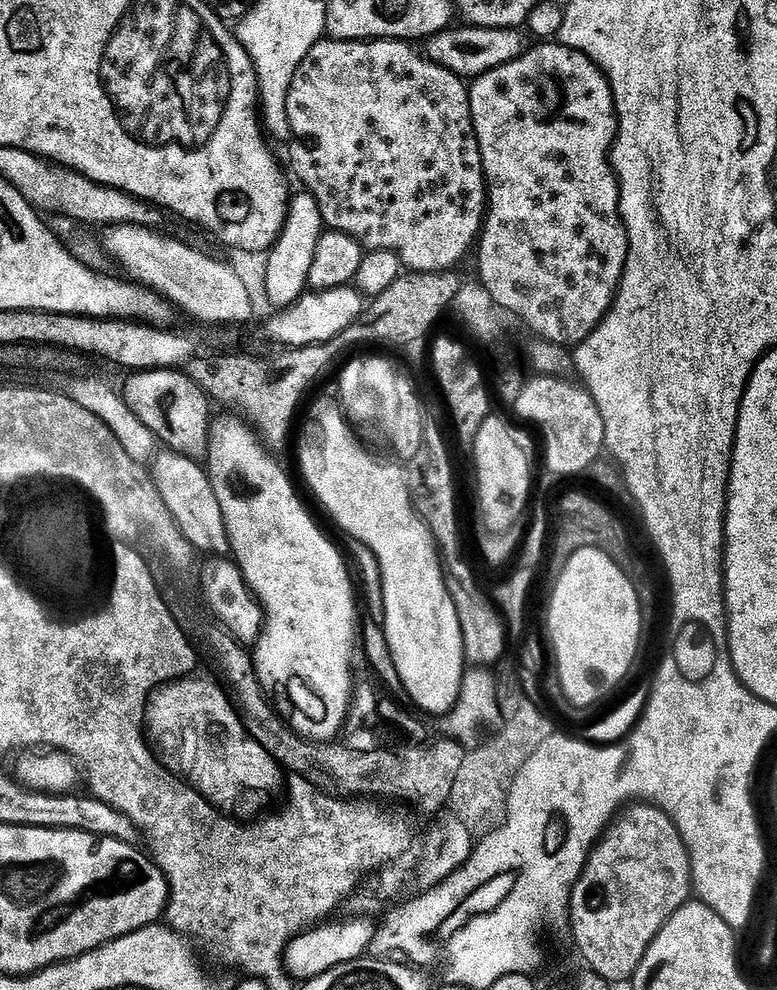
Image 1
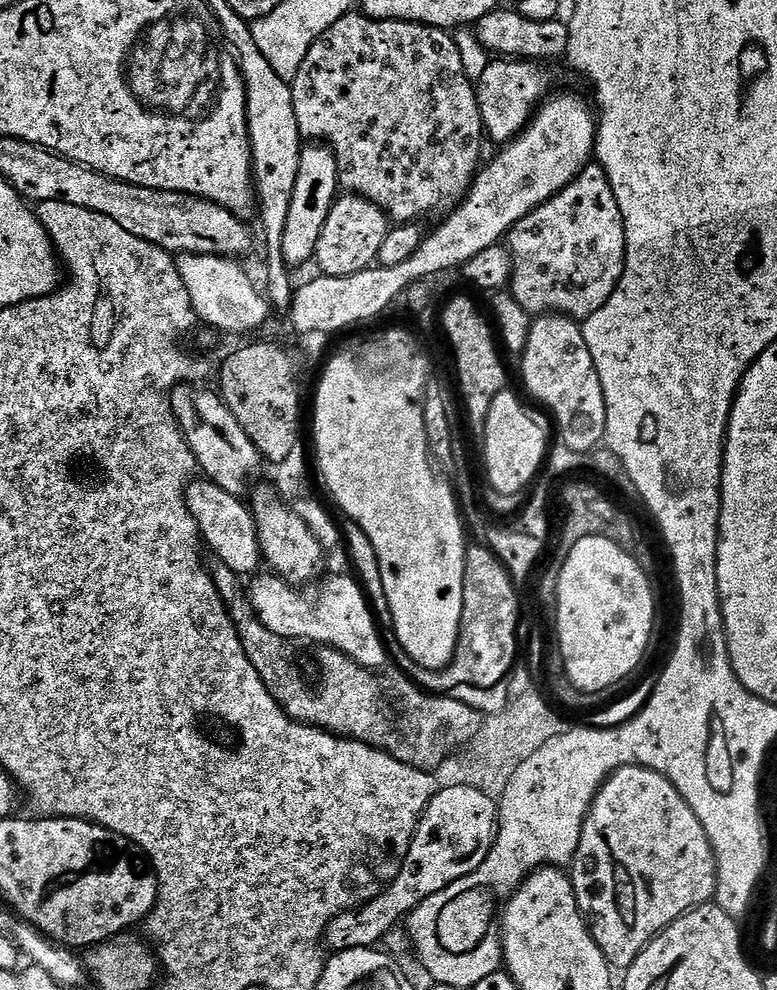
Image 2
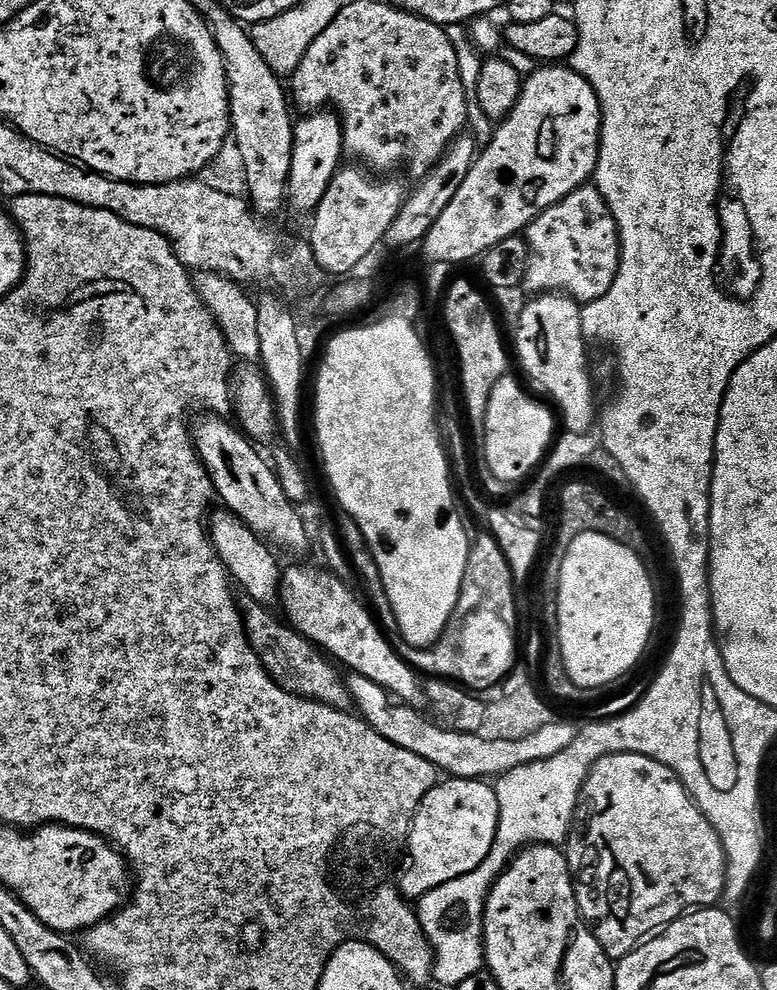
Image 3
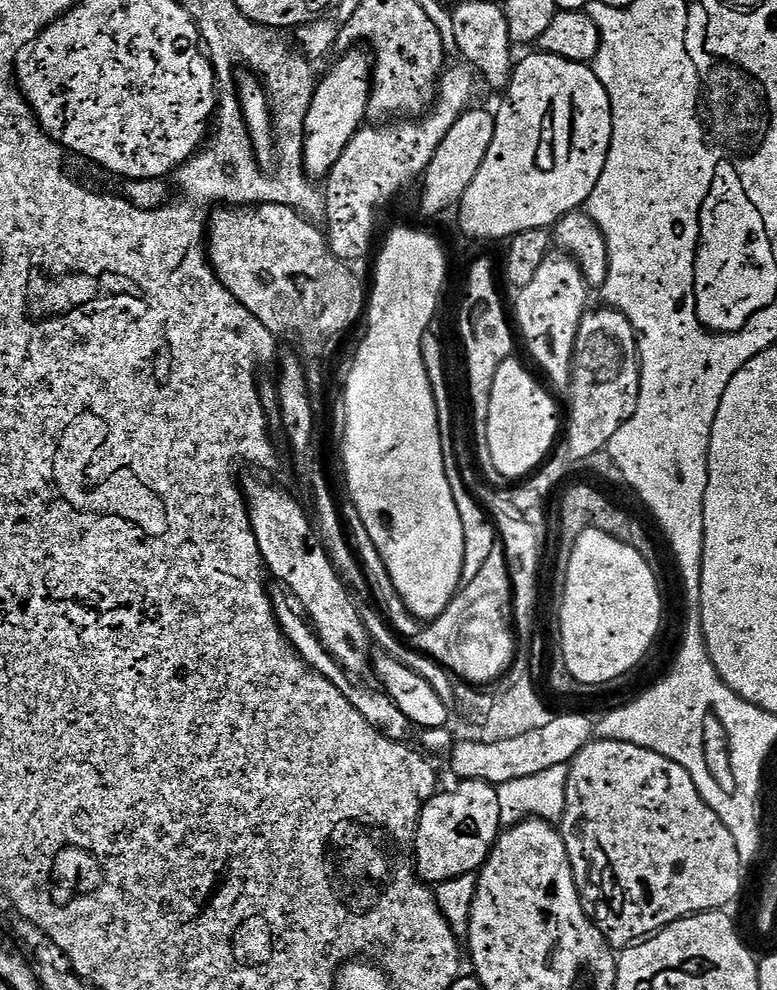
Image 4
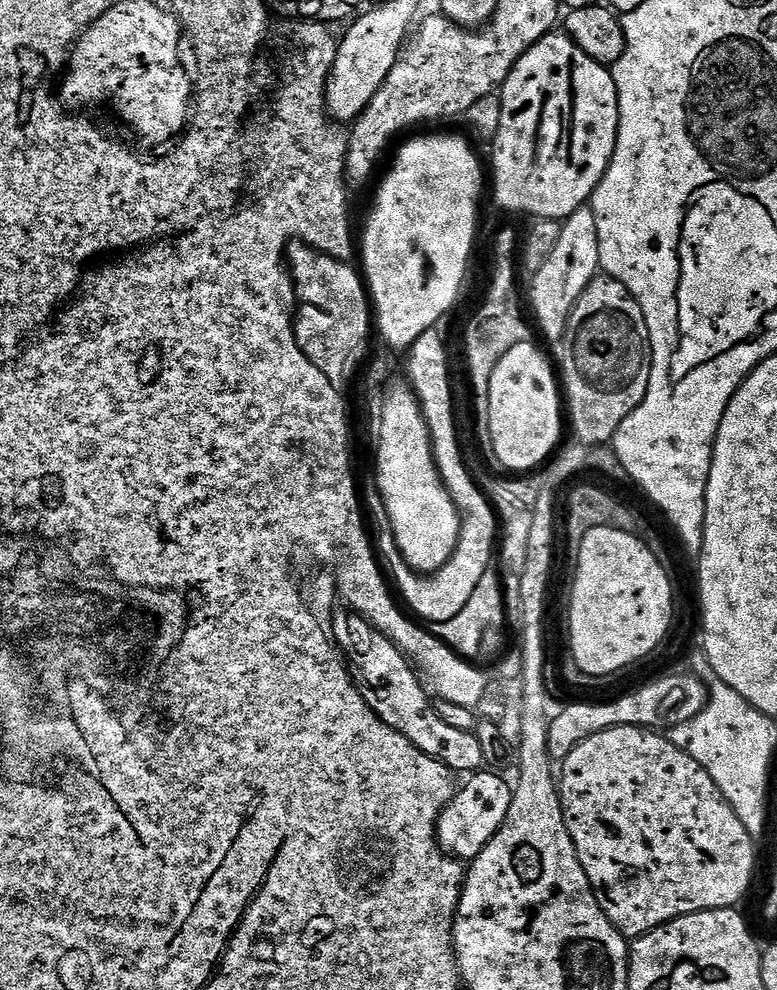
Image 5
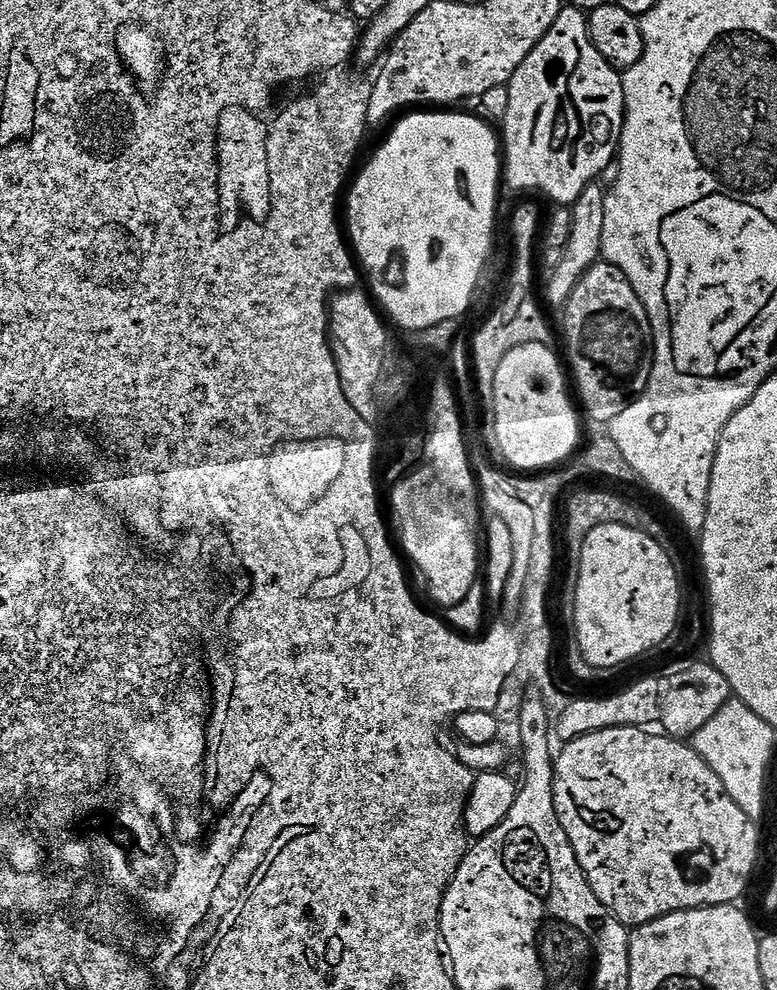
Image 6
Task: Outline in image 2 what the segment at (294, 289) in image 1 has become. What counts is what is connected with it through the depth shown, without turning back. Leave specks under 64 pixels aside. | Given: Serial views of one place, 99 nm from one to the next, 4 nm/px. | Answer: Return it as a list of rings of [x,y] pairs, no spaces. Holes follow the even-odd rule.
[[[308,146],[301,151],[298,182],[294,182],[294,198],[290,198],[290,214],[286,217],[286,230],[282,234],[284,263],[292,270],[315,257],[322,226],[326,226],[326,218],[338,199],[336,158],[331,151],[318,148],[321,147]]]

